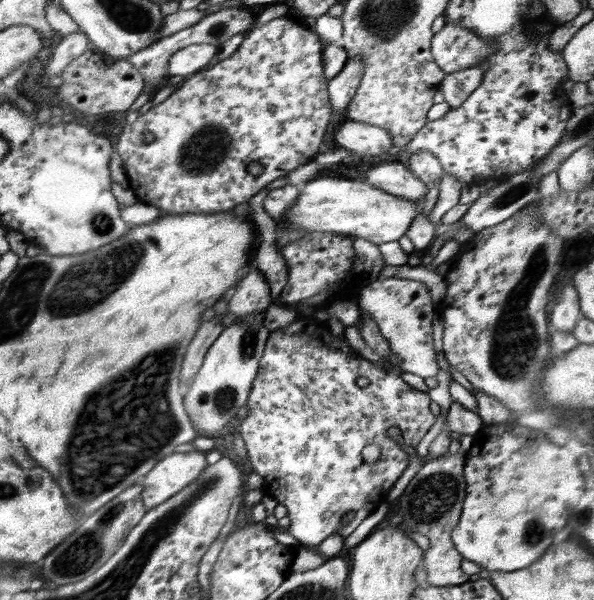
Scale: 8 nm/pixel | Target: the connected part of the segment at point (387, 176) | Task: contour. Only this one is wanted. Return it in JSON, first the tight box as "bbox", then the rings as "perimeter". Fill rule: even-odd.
{"bbox":[367,164,428,200],"perimeter":[[[381,164],[367,172],[369,184],[403,200],[424,200],[428,193],[426,185],[407,170],[403,164]]]}

